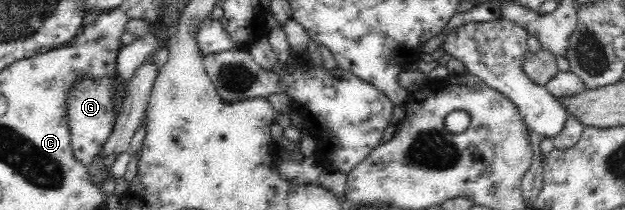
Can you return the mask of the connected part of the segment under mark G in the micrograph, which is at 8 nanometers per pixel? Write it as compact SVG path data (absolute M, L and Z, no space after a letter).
M84 79L69 92L67 103L69 106L69 127L71 128L71 145L76 159L87 167L101 152L103 144L113 130L114 102L116 102L116 88L120 84L118 79Z

